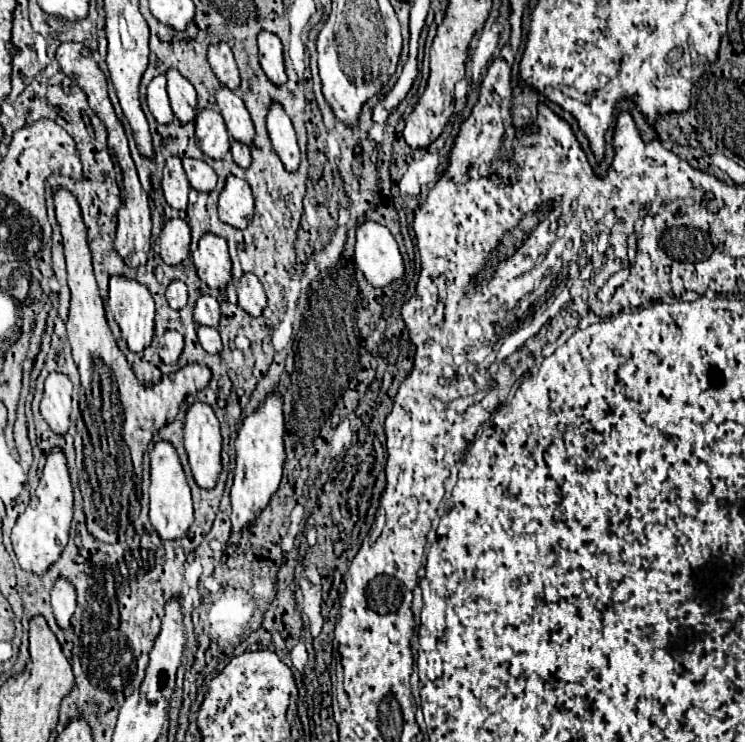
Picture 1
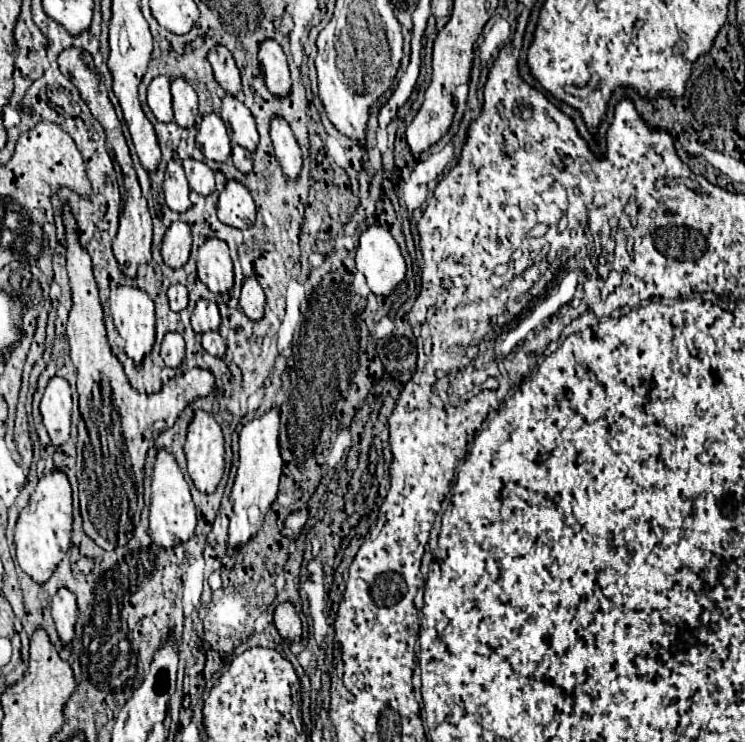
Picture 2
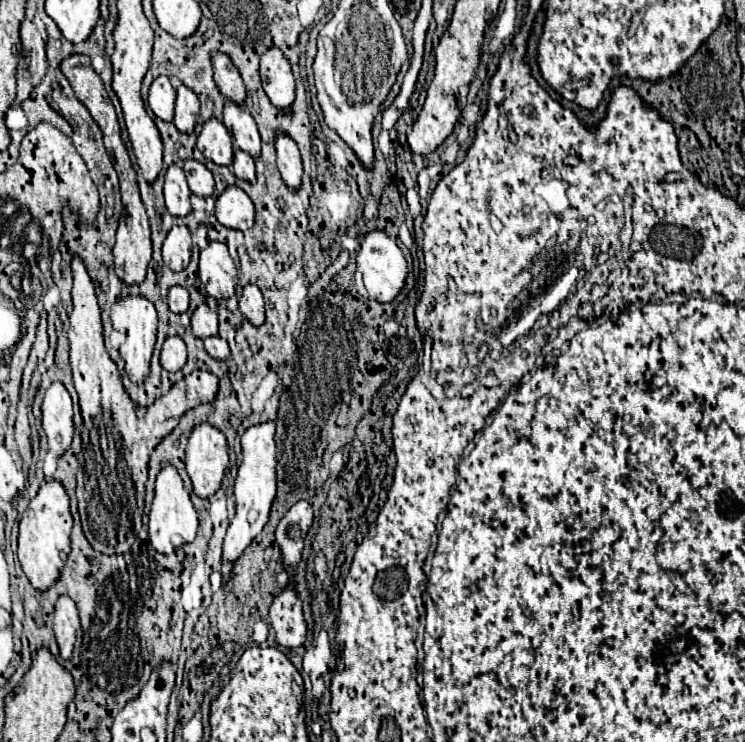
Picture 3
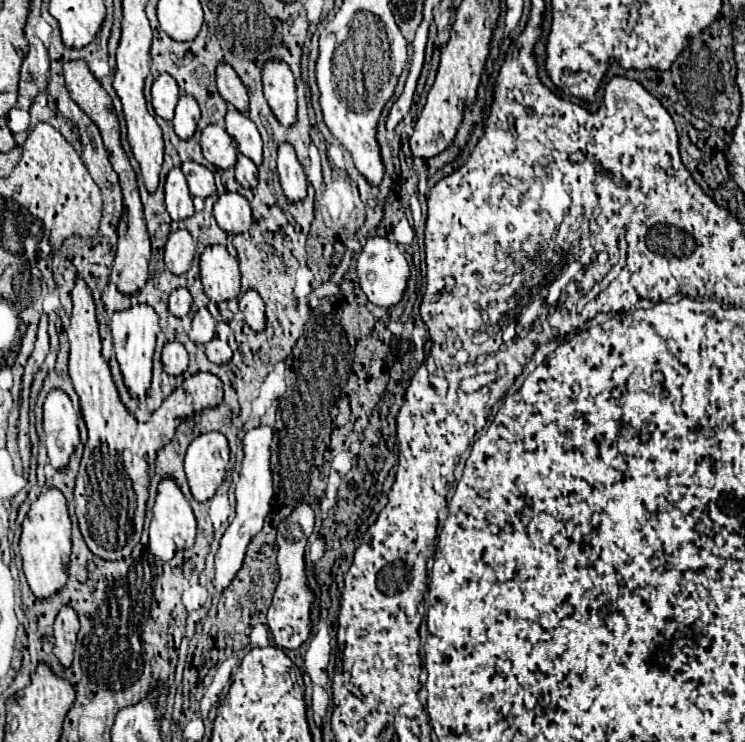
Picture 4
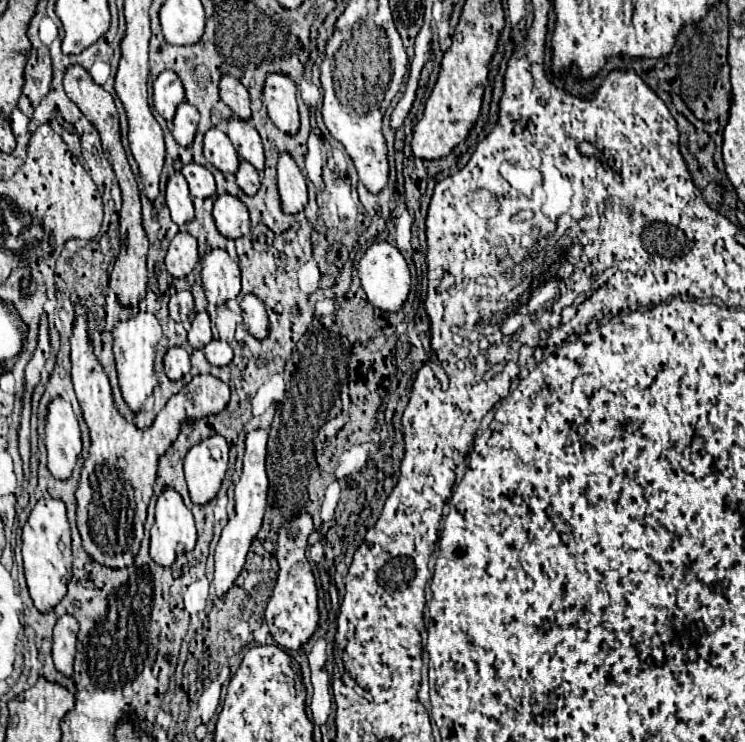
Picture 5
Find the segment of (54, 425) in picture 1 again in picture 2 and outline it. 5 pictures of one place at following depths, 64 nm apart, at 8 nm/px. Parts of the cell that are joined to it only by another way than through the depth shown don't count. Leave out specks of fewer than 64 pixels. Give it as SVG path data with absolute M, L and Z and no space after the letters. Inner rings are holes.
M54 376L50 378L42 402L40 412L44 418L44 426L52 438L52 444L60 446L70 436L70 412L72 412L72 398L70 398L70 384Z

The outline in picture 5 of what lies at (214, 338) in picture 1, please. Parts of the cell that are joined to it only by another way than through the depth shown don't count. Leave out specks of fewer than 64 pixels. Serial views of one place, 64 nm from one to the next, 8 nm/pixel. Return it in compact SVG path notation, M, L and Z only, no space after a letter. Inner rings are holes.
M212 340L204 348L204 354L210 364L230 364L232 362L232 348L224 340Z

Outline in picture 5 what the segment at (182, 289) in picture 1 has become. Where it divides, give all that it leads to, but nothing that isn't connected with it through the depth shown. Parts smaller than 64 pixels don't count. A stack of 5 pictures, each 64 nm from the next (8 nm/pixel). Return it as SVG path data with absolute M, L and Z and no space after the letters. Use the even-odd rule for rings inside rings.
M188 290L174 292L170 296L170 318L176 322L186 322L194 310L194 300Z

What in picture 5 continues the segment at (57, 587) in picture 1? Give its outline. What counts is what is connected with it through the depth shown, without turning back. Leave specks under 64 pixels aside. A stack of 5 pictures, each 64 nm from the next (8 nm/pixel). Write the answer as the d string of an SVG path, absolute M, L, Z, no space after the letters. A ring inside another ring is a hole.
M68 614L60 616L54 626L52 656L54 656L56 670L62 672L64 676L72 676L72 664L76 654L76 634L78 634L76 618Z

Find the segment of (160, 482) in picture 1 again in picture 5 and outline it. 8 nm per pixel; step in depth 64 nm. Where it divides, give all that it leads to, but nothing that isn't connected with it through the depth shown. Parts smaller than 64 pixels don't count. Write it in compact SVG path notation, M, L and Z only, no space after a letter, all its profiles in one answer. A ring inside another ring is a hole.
M164 488L156 502L156 522L150 530L150 556L162 566L170 566L178 552L192 550L196 544L194 516L182 502L182 496Z

